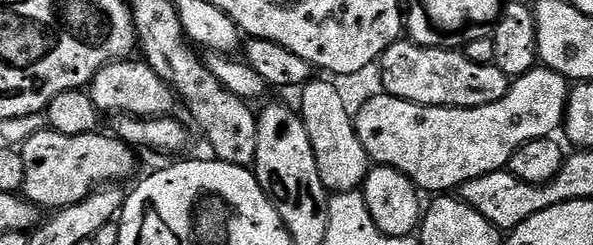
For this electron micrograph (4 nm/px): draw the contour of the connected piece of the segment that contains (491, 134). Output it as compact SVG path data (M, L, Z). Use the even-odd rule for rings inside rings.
M536 66L511 80L511 89L501 102L476 108L421 106L378 95L369 97L354 113L367 157L376 165L401 170L418 189L447 194L473 178L504 171L521 146L554 137L567 115L569 81L552 68Z

